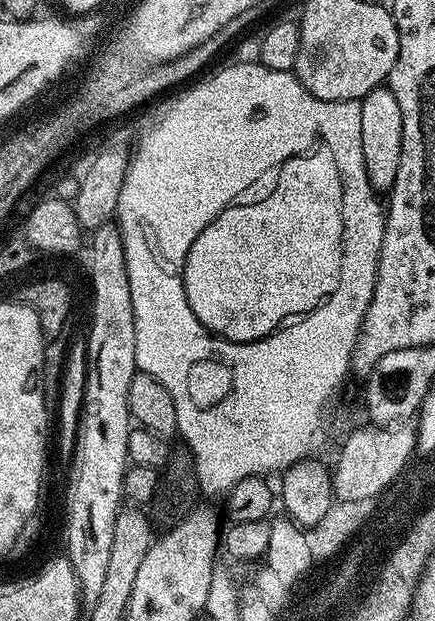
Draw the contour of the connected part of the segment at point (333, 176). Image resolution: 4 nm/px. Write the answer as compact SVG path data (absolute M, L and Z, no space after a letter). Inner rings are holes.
M322 145L317 149L311 149L300 155L293 155L277 168L278 180L274 183L270 195L258 199L255 203L242 203L225 207L225 209L202 230L200 237L192 245L192 249L186 258L182 280L184 281L184 293L188 297L188 305L192 313L213 334L231 342L247 345L257 344L265 340L267 336L278 330L287 321L295 317L305 317L311 311L322 306L331 295L334 294L336 285L340 281L340 273L344 266L344 228L342 225L342 173L338 170L334 160L333 150L329 146Z

